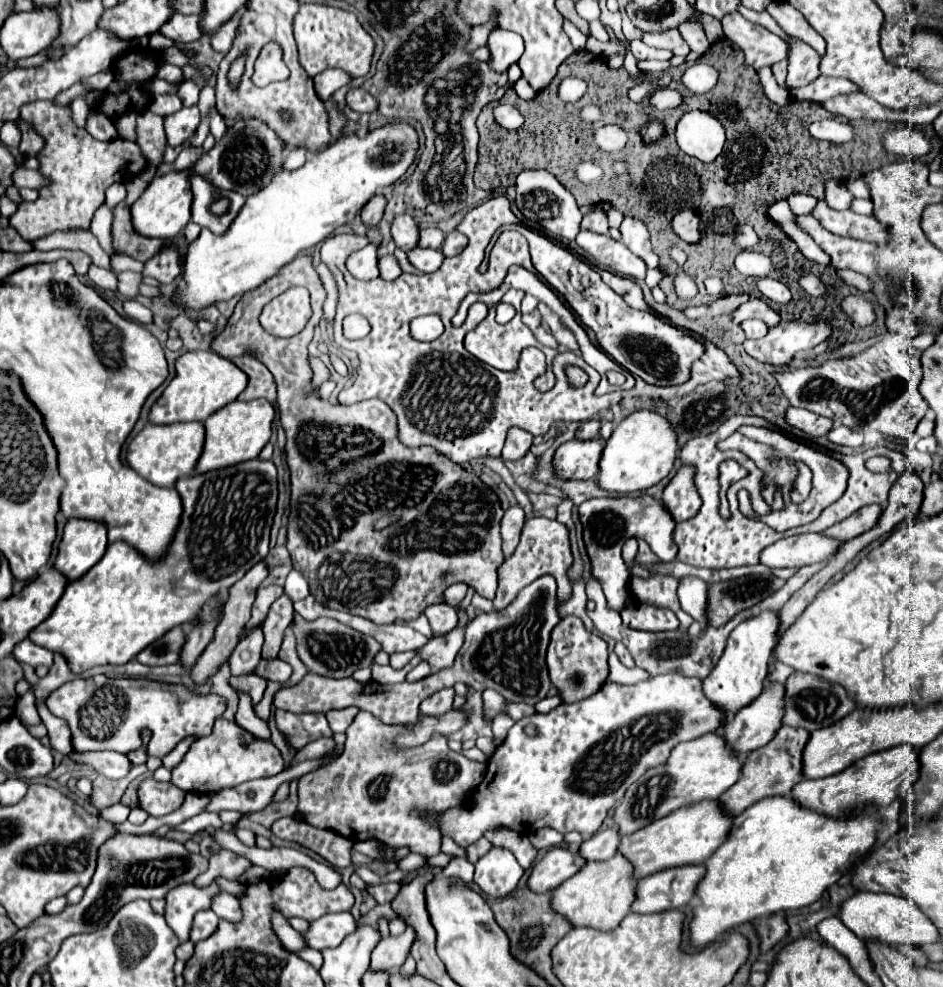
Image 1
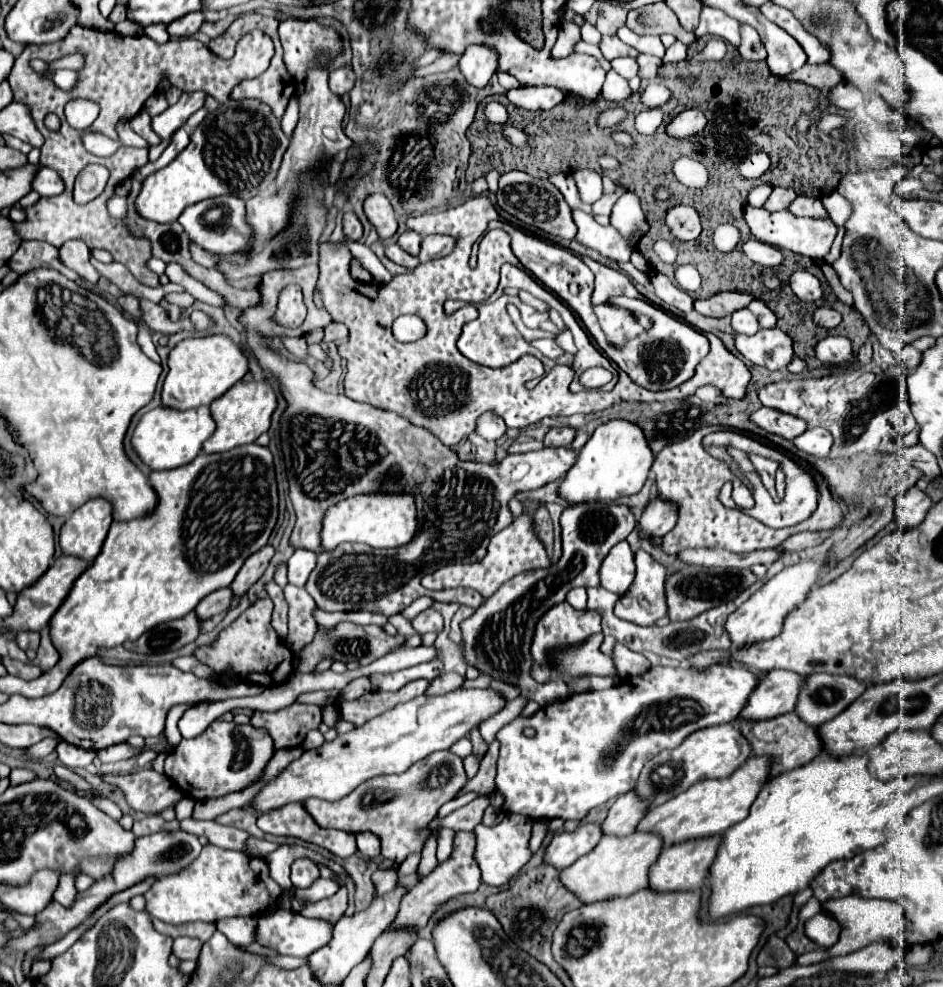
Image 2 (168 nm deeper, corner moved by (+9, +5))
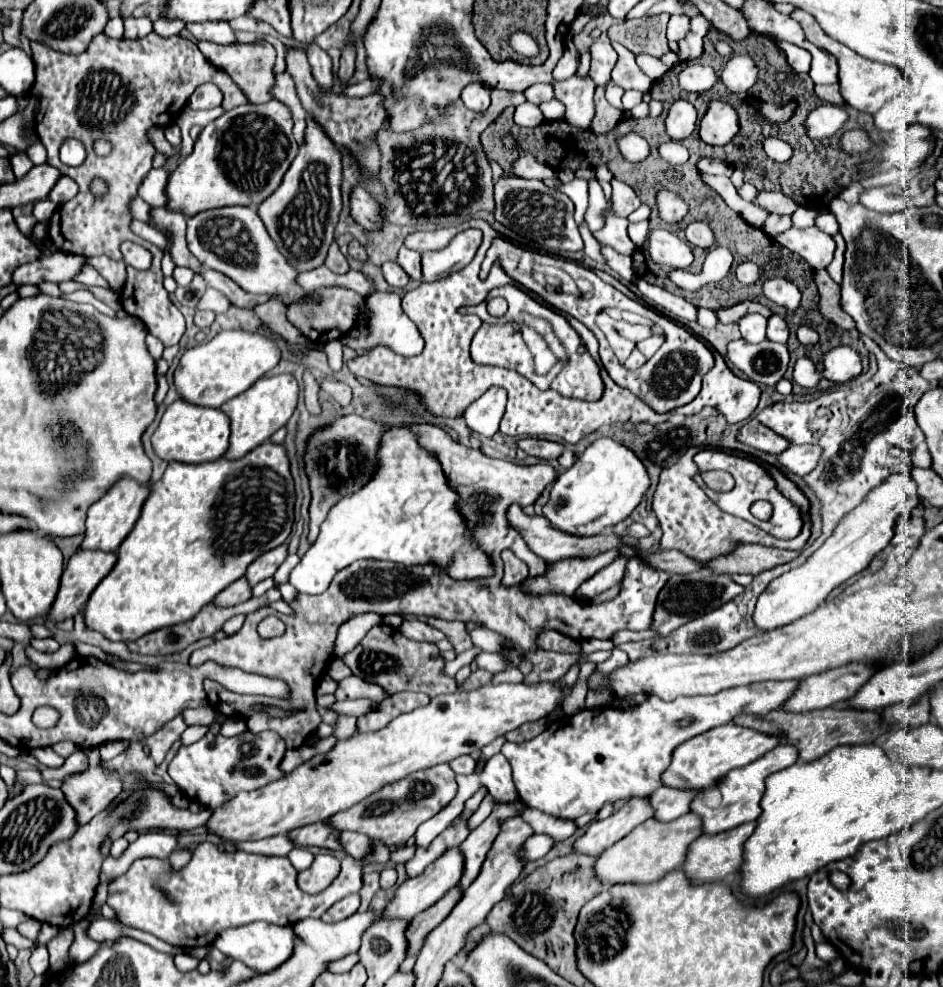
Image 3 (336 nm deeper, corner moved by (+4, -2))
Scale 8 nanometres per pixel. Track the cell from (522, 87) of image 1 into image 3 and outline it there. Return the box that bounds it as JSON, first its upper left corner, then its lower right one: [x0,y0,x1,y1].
[540,100,564,120]

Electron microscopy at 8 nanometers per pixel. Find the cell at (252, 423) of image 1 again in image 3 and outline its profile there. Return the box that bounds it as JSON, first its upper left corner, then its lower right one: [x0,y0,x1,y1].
[222,374,300,460]

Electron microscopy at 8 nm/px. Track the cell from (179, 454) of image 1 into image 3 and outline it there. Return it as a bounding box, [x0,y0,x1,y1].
[152,398,230,464]

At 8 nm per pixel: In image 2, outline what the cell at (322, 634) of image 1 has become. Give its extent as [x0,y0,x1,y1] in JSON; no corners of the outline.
[295,623,403,673]

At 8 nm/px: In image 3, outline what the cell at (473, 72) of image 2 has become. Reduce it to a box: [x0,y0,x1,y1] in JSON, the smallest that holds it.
[462,84,490,112]

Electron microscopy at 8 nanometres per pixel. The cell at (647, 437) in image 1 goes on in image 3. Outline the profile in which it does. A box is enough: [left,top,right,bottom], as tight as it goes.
[544,438,650,536]

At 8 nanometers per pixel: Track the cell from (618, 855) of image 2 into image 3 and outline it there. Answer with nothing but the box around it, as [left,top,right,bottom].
[596,812,704,886]

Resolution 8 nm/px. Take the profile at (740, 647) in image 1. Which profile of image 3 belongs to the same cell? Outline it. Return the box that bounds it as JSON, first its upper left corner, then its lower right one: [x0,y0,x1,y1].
[754,474,920,632]

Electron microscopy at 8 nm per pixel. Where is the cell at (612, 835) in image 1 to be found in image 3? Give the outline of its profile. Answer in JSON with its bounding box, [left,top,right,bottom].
[650,786,698,822]

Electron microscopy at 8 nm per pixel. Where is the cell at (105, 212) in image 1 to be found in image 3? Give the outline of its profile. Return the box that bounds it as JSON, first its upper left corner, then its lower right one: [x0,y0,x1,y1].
[88,256,126,292]

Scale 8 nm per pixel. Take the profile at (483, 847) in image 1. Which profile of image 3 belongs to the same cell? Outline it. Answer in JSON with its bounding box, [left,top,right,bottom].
[460,802,526,888]

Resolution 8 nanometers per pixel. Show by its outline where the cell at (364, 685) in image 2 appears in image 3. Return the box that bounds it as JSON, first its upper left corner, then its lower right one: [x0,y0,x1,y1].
[334,714,356,740]

